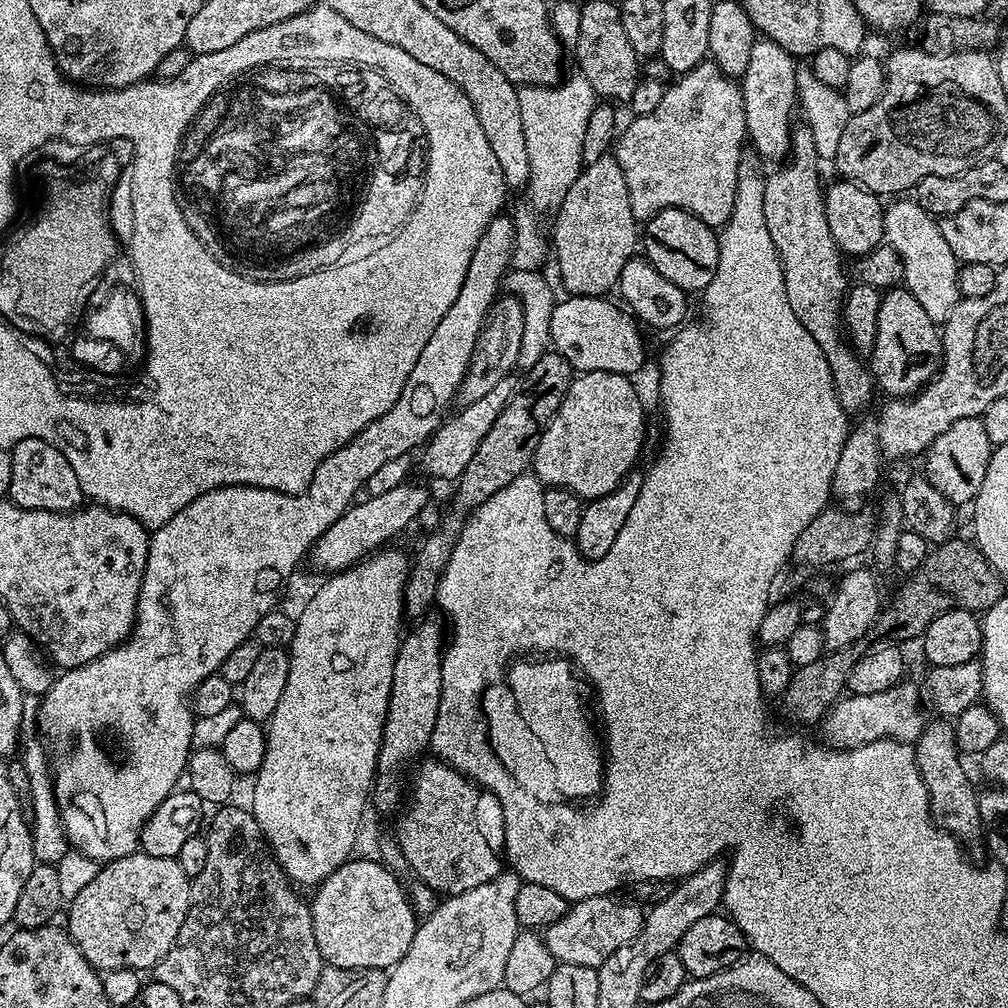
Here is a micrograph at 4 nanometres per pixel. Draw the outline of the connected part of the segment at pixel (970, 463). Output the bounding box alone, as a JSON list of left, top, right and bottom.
[923,416,994,505]

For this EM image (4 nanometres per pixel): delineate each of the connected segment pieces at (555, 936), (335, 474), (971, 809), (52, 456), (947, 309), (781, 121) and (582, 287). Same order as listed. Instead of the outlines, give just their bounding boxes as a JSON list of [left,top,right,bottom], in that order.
[[542,894,645,969],[42,214,515,862],[916,719,982,842],[7,436,86,512],[884,198,962,322],[738,38,798,161],[550,154,638,297]]

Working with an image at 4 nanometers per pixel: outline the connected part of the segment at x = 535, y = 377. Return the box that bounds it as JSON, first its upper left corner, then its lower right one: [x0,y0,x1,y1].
[404,350,574,622]

